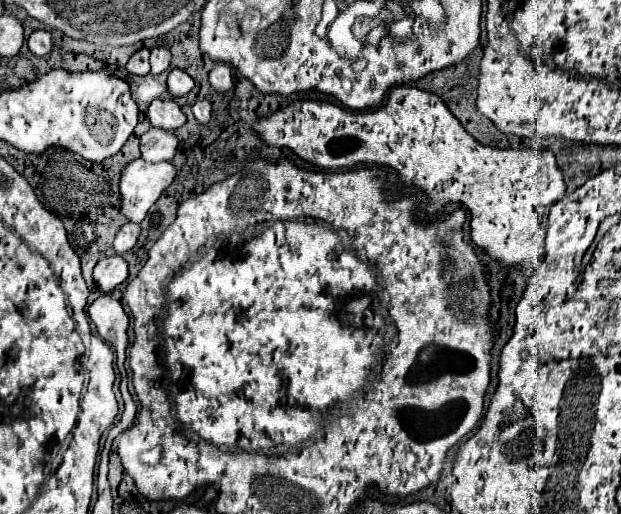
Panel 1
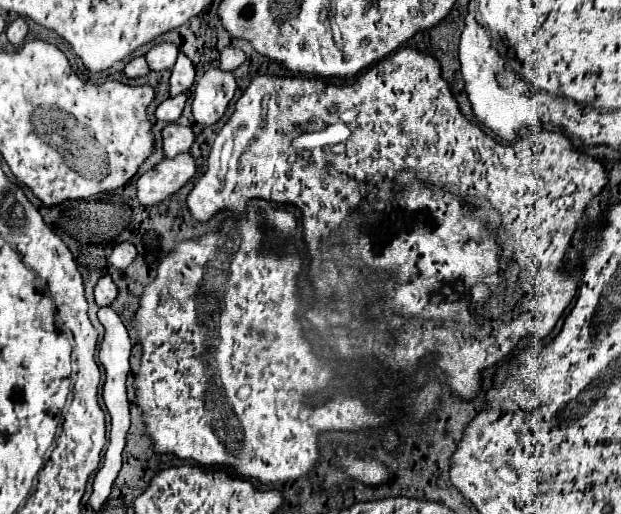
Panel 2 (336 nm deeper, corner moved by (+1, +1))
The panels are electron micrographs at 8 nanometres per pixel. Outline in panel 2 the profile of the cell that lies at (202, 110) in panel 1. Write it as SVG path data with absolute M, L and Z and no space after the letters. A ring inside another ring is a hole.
M220 68L208 70L194 90L192 114L194 120L202 126L212 126L226 112L228 102L232 100L236 90L236 80L232 72L224 72Z

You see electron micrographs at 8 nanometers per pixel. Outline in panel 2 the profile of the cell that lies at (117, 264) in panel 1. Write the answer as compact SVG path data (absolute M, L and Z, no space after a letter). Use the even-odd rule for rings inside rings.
M110 274L102 276L102 278L98 280L96 288L94 288L96 304L98 304L98 306L108 306L108 304L116 298L116 294L118 294L118 288L116 288L116 284L114 284L112 276L110 276Z

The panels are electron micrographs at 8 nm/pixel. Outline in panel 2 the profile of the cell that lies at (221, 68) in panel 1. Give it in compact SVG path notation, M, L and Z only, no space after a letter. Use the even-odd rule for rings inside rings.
M228 46L228 48L224 48L222 54L220 54L220 68L232 72L232 70L236 70L244 60L246 60L246 56L244 56L244 52L242 52L240 48Z

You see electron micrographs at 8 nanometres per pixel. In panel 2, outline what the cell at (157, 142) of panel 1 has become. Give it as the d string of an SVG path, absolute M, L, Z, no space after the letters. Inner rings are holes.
M168 124L162 130L162 150L166 158L174 158L180 152L190 152L192 142L194 142L194 132L190 126Z

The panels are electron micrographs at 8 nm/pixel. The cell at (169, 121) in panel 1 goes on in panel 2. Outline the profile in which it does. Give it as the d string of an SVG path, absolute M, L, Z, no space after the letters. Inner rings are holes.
M178 94L176 98L168 98L156 108L156 118L164 122L176 122L184 110L184 104L186 104L184 94Z

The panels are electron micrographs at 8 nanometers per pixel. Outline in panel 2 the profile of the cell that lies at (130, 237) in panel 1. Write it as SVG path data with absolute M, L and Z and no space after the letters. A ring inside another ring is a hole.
M120 242L114 246L114 252L112 256L108 258L110 264L118 270L124 270L126 266L132 264L132 260L136 258L136 246L132 242Z

